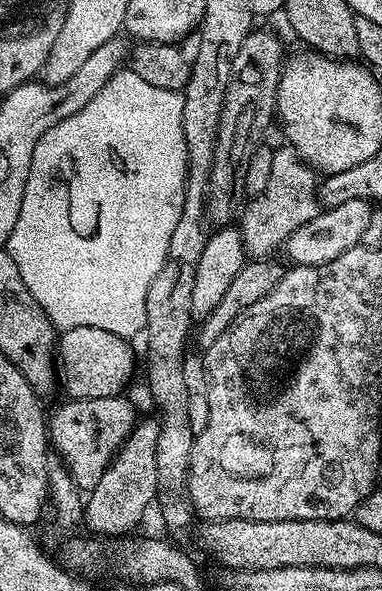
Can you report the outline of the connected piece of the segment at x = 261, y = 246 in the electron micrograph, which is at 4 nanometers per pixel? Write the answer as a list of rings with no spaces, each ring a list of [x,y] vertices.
[[[289,147],[274,149],[272,175],[268,175],[268,187],[259,197],[250,197],[246,210],[244,205],[240,213],[242,242],[251,258],[269,258],[273,249],[281,250],[285,246],[286,240],[292,235],[292,231],[296,231],[296,227],[304,227],[308,219],[316,216],[320,211],[319,182],[315,170],[299,157],[297,151]]]

